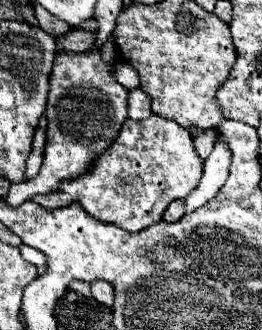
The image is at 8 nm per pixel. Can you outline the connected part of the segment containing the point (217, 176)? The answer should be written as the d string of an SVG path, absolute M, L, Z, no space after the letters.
M217 135L213 153L209 155L209 159L205 159L205 167L203 167L203 177L197 185L195 191L191 191L185 197L185 213L191 213L193 209L205 205L209 199L213 199L219 191L219 187L223 187L227 175L229 175L229 163L231 163L231 151L225 143L225 139L221 139L221 135Z

